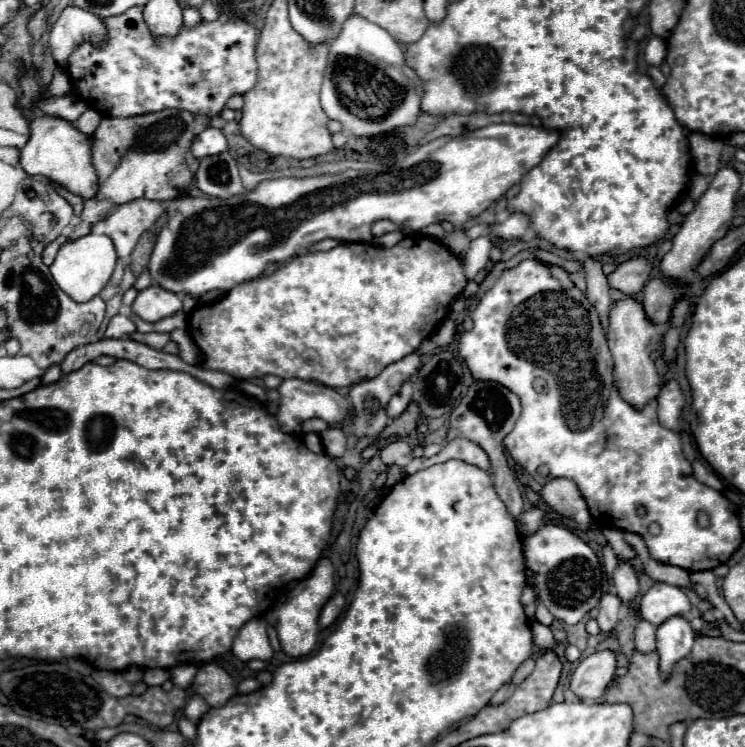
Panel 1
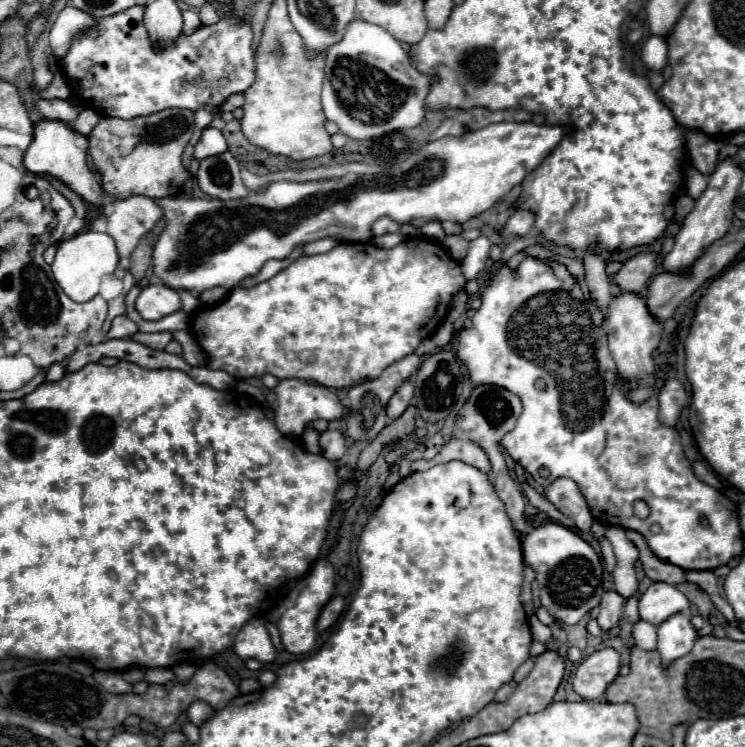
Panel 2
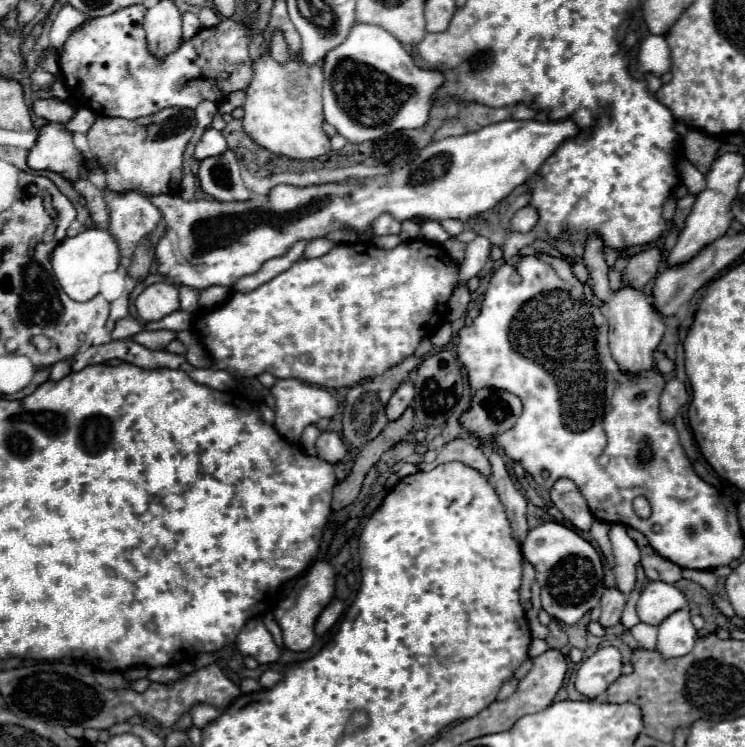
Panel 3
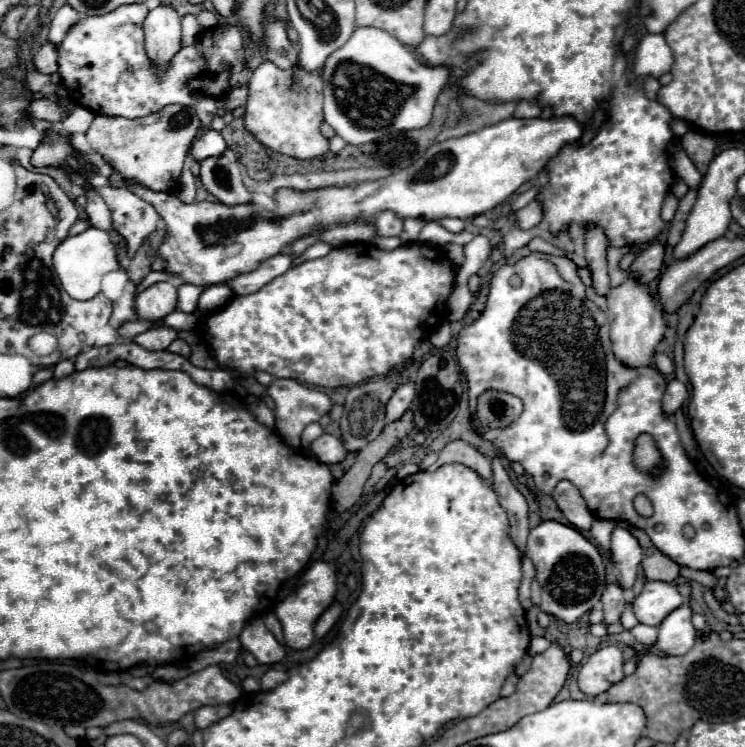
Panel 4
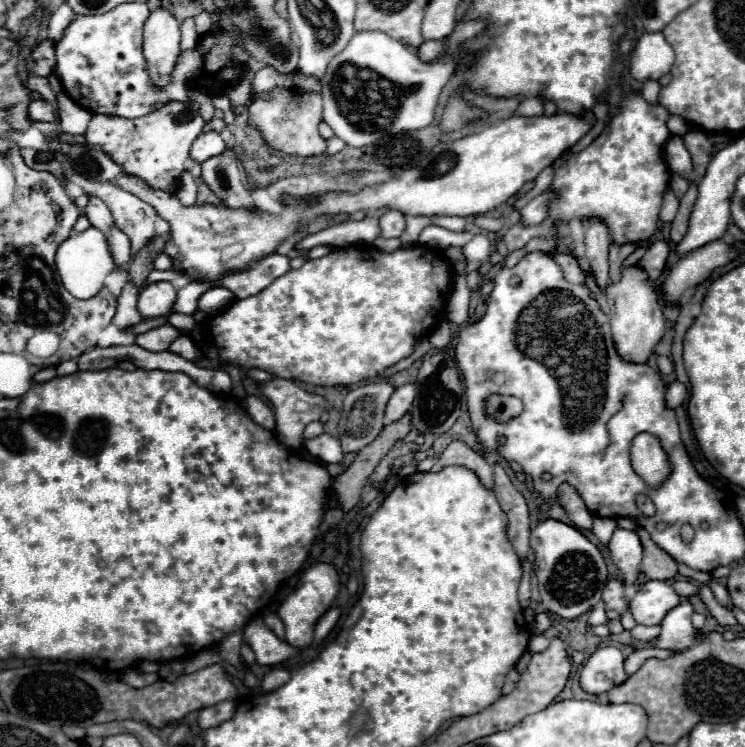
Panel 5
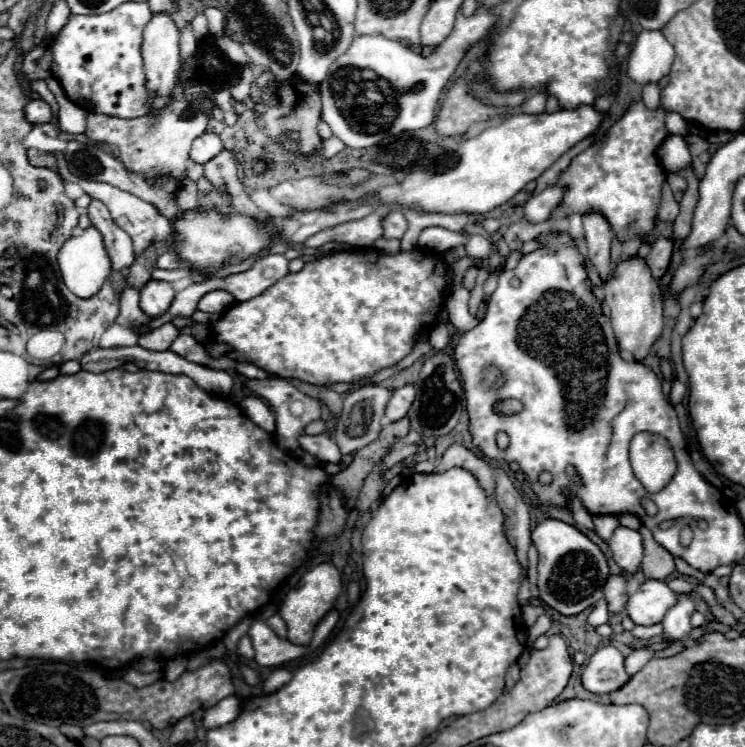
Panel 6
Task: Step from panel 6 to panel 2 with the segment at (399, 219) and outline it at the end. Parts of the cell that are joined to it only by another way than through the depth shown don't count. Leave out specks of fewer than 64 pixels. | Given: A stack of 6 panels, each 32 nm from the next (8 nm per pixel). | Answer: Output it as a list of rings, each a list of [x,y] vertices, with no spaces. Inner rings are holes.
[[[378,218],[378,220],[372,224],[372,234],[374,234],[374,236],[398,232],[398,230],[400,230],[400,224],[398,224],[398,222],[392,222],[392,218]]]

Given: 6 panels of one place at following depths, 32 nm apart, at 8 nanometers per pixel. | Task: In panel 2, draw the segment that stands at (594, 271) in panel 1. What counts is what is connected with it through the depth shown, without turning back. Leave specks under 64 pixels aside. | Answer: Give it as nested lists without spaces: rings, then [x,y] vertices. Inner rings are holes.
[[[590,246],[584,252],[584,268],[586,268],[586,284],[590,288],[590,294],[598,302],[598,308],[604,310],[612,300],[612,294],[606,274],[606,262],[604,258],[600,258],[600,254],[594,252],[594,246]]]

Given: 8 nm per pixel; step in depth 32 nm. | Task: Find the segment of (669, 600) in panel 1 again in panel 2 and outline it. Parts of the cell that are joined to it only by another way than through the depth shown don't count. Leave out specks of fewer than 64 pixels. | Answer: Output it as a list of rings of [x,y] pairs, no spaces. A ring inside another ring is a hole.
[[[654,582],[640,596],[638,612],[640,612],[640,620],[646,620],[658,626],[668,616],[688,610],[688,606],[690,606],[688,598],[676,586],[666,584],[666,582]]]

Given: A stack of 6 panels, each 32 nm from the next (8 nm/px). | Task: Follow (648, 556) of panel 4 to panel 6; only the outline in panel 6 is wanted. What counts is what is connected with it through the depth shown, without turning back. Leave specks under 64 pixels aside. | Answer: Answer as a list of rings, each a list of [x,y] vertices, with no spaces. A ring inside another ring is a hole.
[[[640,526],[638,532],[644,538],[644,560],[642,560],[644,576],[666,580],[670,572],[674,572],[674,556],[652,538],[652,532],[646,526]]]

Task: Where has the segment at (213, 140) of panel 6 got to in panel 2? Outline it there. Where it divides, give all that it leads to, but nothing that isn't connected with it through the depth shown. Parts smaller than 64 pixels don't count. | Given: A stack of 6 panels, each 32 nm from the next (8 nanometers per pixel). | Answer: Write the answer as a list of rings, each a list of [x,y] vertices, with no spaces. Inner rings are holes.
[[[206,128],[202,132],[202,138],[198,140],[198,144],[194,148],[194,158],[204,160],[208,156],[216,156],[216,154],[222,154],[226,150],[228,150],[228,146],[226,146],[222,132],[216,128]]]

